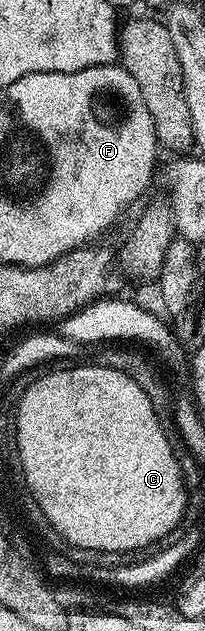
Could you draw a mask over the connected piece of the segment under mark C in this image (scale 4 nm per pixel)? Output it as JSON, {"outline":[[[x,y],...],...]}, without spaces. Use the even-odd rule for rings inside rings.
{"outline":[[[96,364],[90,366],[73,366],[70,370],[53,370],[42,378],[37,378],[25,390],[21,403],[16,403],[19,412],[19,448],[25,454],[25,470],[27,480],[33,482],[41,498],[41,506],[46,507],[47,520],[69,546],[78,546],[84,550],[106,550],[107,552],[138,552],[144,546],[160,540],[164,534],[169,534],[181,522],[181,517],[187,513],[187,485],[182,478],[178,451],[167,442],[164,428],[160,426],[147,392],[143,392],[131,377],[121,371]]]}

